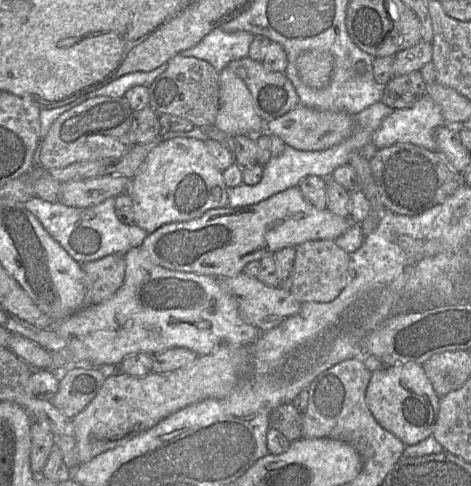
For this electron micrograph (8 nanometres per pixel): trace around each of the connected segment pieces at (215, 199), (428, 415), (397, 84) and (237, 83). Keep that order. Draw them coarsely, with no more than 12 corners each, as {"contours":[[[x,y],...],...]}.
{"contours":[[[205,142],[149,152],[126,193],[149,234],[228,207]],[[422,364],[372,371],[365,402],[405,446],[432,435],[440,397]],[[419,71],[392,77],[382,102],[410,108],[425,95]],[[219,72],[214,126],[231,136],[265,131],[246,84]]]}

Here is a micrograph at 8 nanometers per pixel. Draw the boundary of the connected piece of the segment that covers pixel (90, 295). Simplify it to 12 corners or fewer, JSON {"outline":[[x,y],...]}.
{"outline":[[123,254],[81,266],[85,305],[109,299],[124,282]]}

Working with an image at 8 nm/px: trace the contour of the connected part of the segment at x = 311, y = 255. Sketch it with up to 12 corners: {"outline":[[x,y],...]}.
{"outline":[[333,240],[295,247],[291,294],[331,302],[350,254]]}

